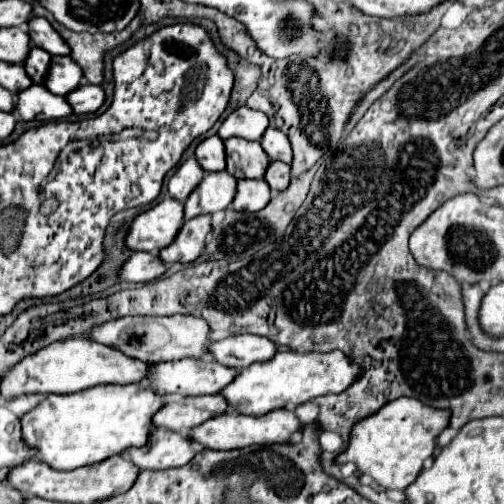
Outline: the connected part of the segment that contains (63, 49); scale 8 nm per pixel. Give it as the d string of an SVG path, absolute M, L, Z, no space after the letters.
M43 17L29 19L29 35L35 47L45 49L51 55L69 55L69 45L61 35L51 27L51 23Z

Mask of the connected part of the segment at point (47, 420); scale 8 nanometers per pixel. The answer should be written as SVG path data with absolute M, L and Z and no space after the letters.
M97 385L69 395L47 395L35 409L31 409L23 419L23 437L27 445L39 449L39 455L53 469L79 469L85 465L101 463L113 455L123 455L131 447L143 447L151 433L153 415L165 405L165 399L155 389L143 389L139 385Z

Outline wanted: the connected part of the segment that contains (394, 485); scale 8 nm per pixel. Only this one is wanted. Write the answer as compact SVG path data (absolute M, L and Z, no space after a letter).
M411 397L395 399L353 427L349 447L337 457L337 463L353 461L383 489L405 489L421 473L425 459L433 455L439 433L449 427L449 415L449 409L433 409Z

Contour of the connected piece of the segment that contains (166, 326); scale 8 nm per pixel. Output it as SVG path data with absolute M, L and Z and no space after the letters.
M169 315L169 317L121 317L113 319L101 327L95 327L91 331L91 339L99 341L103 345L109 345L113 349L119 349L121 353L149 361L177 361L185 357L205 357L209 349L209 325L201 317L193 315Z

